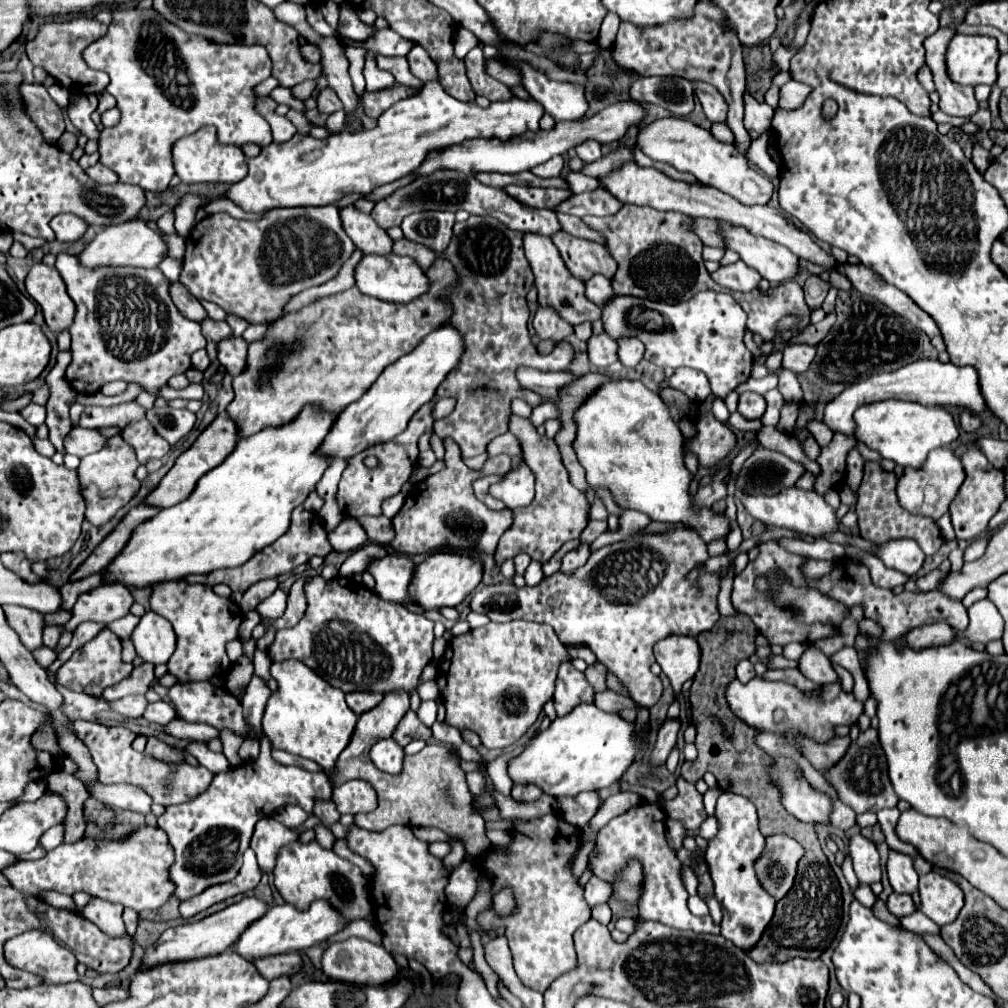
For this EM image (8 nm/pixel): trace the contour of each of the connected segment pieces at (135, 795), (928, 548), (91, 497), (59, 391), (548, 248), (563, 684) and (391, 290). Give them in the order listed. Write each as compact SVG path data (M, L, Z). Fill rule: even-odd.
M89 782L87 788L89 788L89 794L103 804L133 810L139 814L151 812L151 796L135 784L109 784L109 786L105 786L101 782Z
M877 462L865 464L865 476L863 476L863 482L859 488L859 498L857 498L857 516L859 516L861 538L871 540L875 544L885 544L889 540L899 540L899 538L911 538L921 546L925 556L933 556L939 550L939 546L943 544L937 524L927 516L915 516L915 514L909 514L905 508L901 508L897 502L895 490L897 490L897 478L893 472L885 472Z
M121 436L109 438L109 444L101 452L81 458L77 472L81 474L81 492L87 500L85 518L93 526L99 528L99 526L107 524L137 494L137 490L141 486L139 480L135 478L137 468L139 468L139 464L137 464L137 460L133 460L133 450L129 450L129 444L125 444L125 440L121 440Z
M63 351L57 355L56 364L45 378L45 384L53 394L47 400L47 428L49 428L49 440L57 448L57 452L65 454L63 440L73 428L69 422L69 408L77 400L77 394L73 388L69 388L69 382L65 380L65 370L72 359L70 351Z
M525 236L525 254L527 254L531 270L535 274L535 286L539 292L539 306L553 308L571 326L577 326L583 322L595 322L601 318L601 306L585 300L583 282L567 270L567 266L563 264L563 258L559 256L559 250L551 238Z
M563 662L557 676L557 690L553 696L557 716L569 714L581 702L593 702L593 686L587 682L585 674L575 670L571 662Z
M397 254L363 256L361 262L355 266L355 284L367 296L399 304L407 304L429 290L429 280L425 272L417 268L417 264L413 264L413 260L409 260L407 256L397 256Z

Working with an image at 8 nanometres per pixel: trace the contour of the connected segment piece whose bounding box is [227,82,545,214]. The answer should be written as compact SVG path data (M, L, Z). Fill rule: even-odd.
M439 82L424 84L419 96L393 104L373 130L331 134L325 140L295 134L289 142L263 146L259 156L249 158L249 174L231 186L227 198L245 212L255 214L269 208L333 204L347 194L365 194L399 180L417 170L431 152L441 152L463 140L497 138L507 142L527 130L537 132L543 114L545 108L537 100L511 98L481 108L475 102L461 102L449 96Z

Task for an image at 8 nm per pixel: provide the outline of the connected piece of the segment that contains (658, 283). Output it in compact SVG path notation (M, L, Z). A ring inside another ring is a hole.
M623 204L623 208L613 216L585 216L583 220L607 238L607 250L619 264L619 270L611 280L617 294L633 294L665 304L679 304L693 298L693 294L701 290L723 292L723 288L711 280L711 274L703 266L703 244L697 236L693 236L693 232L689 232L689 216Z

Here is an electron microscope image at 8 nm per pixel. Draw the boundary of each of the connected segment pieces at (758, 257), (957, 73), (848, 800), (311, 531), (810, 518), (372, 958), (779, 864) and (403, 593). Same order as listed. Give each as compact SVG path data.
M721 224L721 232L725 232L729 248L739 252L741 260L755 268L761 278L781 284L799 274L799 258L789 248L763 236L753 236L745 228L733 228L731 224Z
M955 34L947 46L945 68L949 78L961 86L995 84L997 80L997 42L989 36Z
M871 726L865 732L861 732L855 742L851 742L849 750L845 752L845 756L833 768L829 768L823 774L823 778L835 788L837 798L843 804L847 804L851 810L855 810L855 814L879 812L883 808L897 806L897 800L899 798L893 792L893 786L889 784L885 754L883 754L883 748L879 744L877 730L871 728Z
M297 506L293 510L293 518L291 518L291 526L289 532L285 532L285 536L281 536L279 540L275 540L269 548L263 548L261 552L257 552L257 556L253 556L253 560L249 560L249 564L243 564L241 568L225 568L225 570L217 570L217 572L209 572L209 574L197 574L197 576L185 576L185 582L201 582L201 584L209 584L215 586L219 582L227 584L233 592L245 592L251 584L259 582L261 578L275 578L279 574L287 574L293 568L305 564L311 556L327 556L331 552L331 544L327 540L327 530L317 524L317 518L311 516L311 512L307 512L303 506Z
M791 486L791 488L783 488L775 496L743 494L741 502L753 518L757 518L765 524L771 524L771 526L785 526L785 528L803 532L803 534L813 536L813 538L821 538L823 534L837 530L835 510L825 502L823 496L817 496L817 492L813 492L813 490L801 490L797 486Z
M347 938L343 942L333 942L329 944L329 948L325 948L323 958L321 958L321 970L325 976L333 978L333 980L343 980L349 984L361 984L361 986L383 986L395 980L399 966L395 964L393 956L369 942L369 940L361 940L361 938Z
M775 834L767 838L767 850L763 852L761 860L757 860L757 876L761 886L781 900L789 888L793 886L797 862L803 856L803 848L799 842L785 834Z
M387 554L383 560L375 560L369 566L369 572L375 576L375 592L381 600L395 604L415 604L409 594L413 580L415 564L411 556L405 554Z

